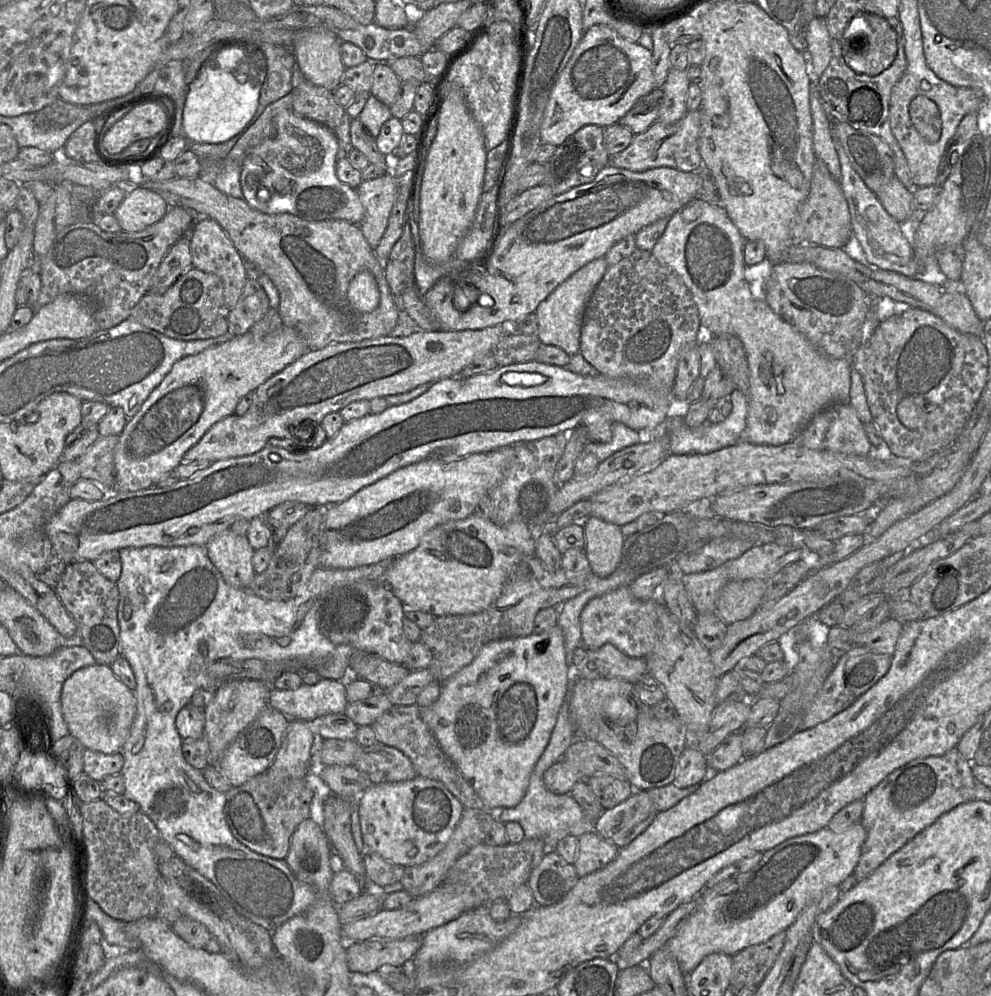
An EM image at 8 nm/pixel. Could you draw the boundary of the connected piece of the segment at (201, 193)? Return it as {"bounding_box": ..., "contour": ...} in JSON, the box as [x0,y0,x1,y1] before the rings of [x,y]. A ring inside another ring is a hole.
{"bounding_box":[140,176,401,350],"contour":[[[201,176],[192,179],[175,177],[165,181],[146,180],[140,186],[159,194],[169,207],[180,206],[192,211],[197,217],[207,217],[216,221],[245,262],[254,265],[271,279],[280,295],[277,310],[283,325],[295,329],[309,350],[322,349],[332,343],[359,342],[388,336],[396,326],[401,310],[385,279],[384,261],[377,258],[359,225],[341,219],[308,221],[289,213],[265,214],[251,208],[243,198],[222,193]],[[364,270],[373,274],[380,292],[379,305],[370,313],[354,310],[347,298],[351,280]]]}

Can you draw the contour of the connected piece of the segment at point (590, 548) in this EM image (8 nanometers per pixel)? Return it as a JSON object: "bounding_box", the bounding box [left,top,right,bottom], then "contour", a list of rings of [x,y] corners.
{"bounding_box":[583,517,624,578],"contour":[[[597,517],[583,522],[587,555],[591,571],[598,578],[606,578],[618,567],[624,545],[621,527]]]}

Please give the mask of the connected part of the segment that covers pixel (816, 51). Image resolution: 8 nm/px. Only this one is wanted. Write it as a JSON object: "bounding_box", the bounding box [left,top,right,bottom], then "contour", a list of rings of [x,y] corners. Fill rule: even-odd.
{"bounding_box":[806,17,831,83],"contour":[[[814,17],[806,28],[806,47],[812,59],[809,78],[817,83],[831,59],[831,39],[825,18]]]}

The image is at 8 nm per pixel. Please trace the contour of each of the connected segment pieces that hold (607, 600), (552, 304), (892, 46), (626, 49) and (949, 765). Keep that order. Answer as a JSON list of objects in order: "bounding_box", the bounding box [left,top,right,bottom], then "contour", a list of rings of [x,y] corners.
[{"bounding_box":[580,587,659,658],"contour":[[[620,587],[593,598],[580,615],[582,645],[591,650],[610,643],[629,657],[645,658],[653,650],[657,640],[659,602],[659,598],[638,599],[629,587]]]},{"bounding_box":[534,257,608,356],"contour":[[[604,257],[590,261],[558,285],[539,303],[534,313],[538,320],[536,335],[542,344],[557,346],[570,356],[580,352],[580,334],[584,311],[607,268],[608,265]]]},{"bounding_box":[842,13,897,76],"contour":[[[858,13],[849,22],[842,37],[842,54],[856,73],[877,76],[888,69],[897,54],[897,34],[884,16]]]},{"bounding_box":[540,25,655,146],"contour":[[[594,25],[584,34],[567,65],[556,80],[540,126],[542,144],[558,146],[585,125],[607,127],[618,121],[634,106],[636,101],[655,89],[652,69],[652,51],[620,36],[606,25]]]},{"bounding_box":[853,748,975,881],"contour":[[[953,748],[940,756],[917,758],[887,775],[863,798],[864,810],[859,821],[866,831],[859,861],[853,871],[857,881],[868,877],[892,854],[942,814],[974,799],[975,778],[971,762]]]}]

